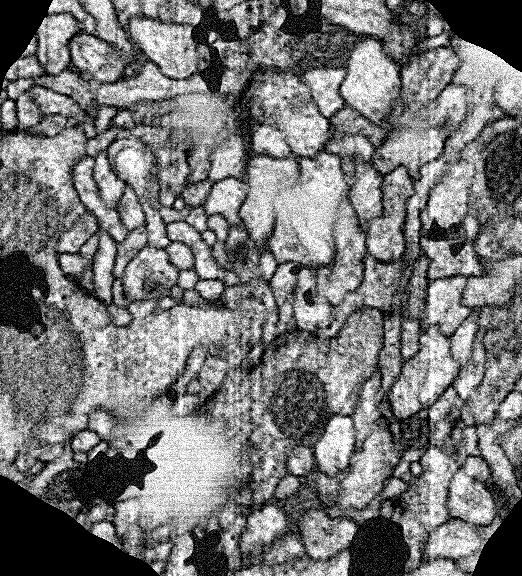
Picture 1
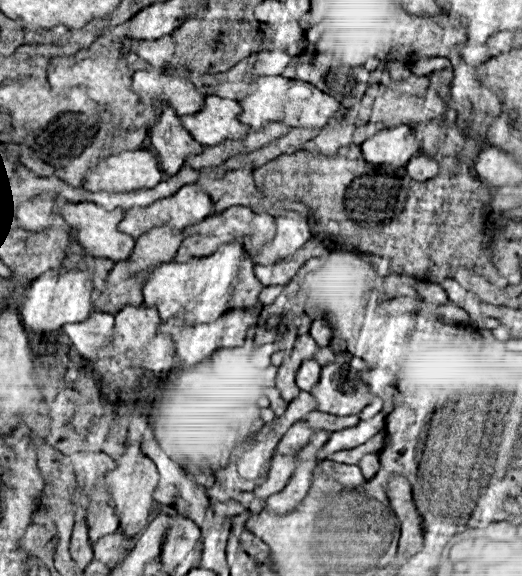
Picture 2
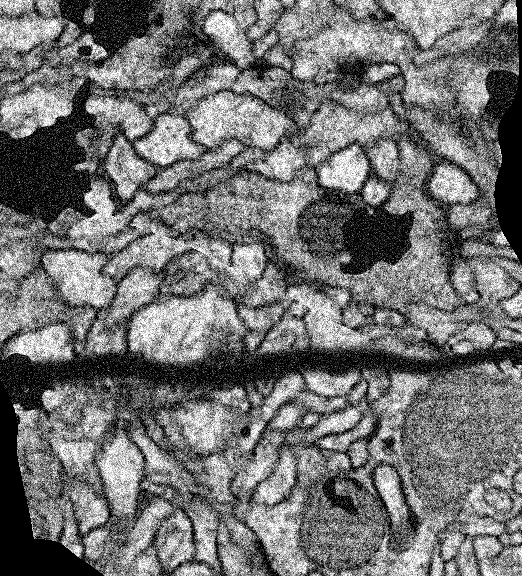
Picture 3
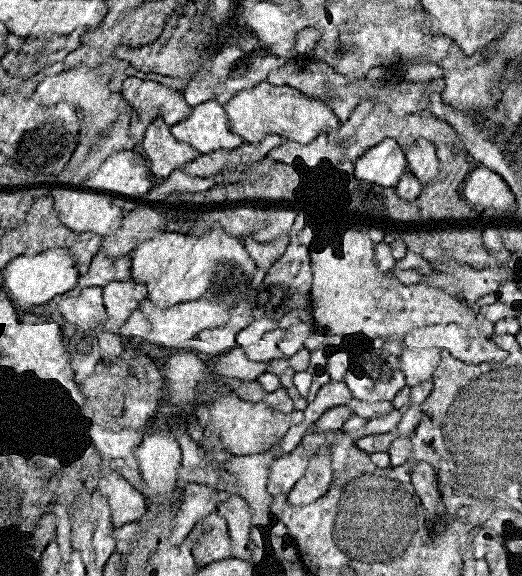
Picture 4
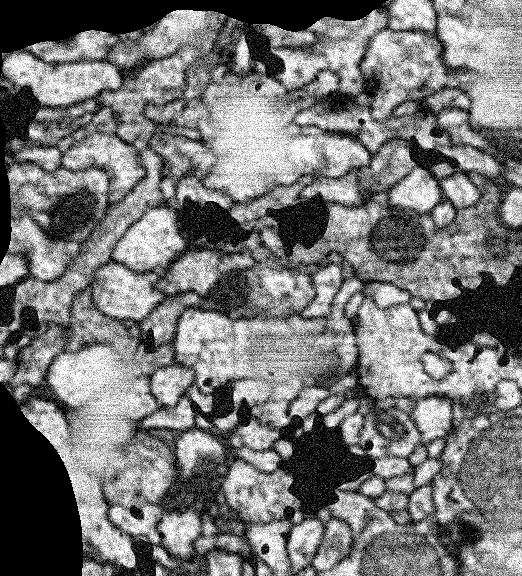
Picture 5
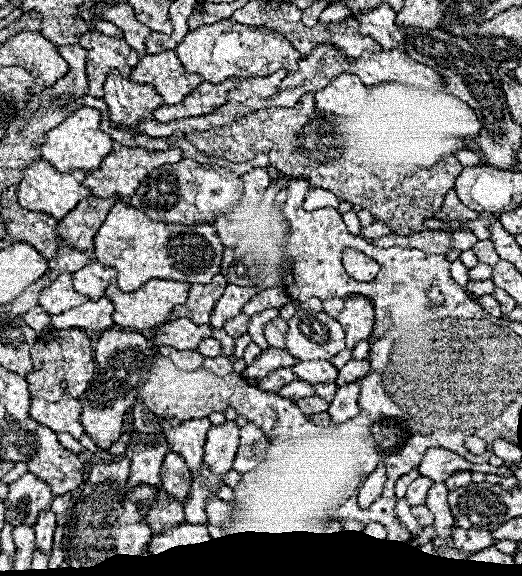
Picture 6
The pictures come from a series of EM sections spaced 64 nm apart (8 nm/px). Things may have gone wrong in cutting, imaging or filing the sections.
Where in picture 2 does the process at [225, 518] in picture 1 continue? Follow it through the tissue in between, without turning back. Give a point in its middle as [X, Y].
[498, 205]

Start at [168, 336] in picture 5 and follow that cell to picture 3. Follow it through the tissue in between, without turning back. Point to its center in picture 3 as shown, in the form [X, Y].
[136, 288]

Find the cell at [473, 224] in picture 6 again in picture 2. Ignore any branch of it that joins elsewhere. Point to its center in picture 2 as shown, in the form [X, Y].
[444, 224]

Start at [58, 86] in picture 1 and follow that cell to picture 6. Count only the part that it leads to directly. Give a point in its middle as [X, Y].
[175, 476]

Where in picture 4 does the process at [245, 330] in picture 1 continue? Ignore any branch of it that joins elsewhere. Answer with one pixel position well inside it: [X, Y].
[290, 279]

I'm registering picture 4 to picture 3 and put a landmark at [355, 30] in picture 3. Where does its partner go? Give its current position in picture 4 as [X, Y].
[399, 28]

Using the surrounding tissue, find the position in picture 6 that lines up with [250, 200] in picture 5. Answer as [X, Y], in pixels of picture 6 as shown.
[177, 100]

